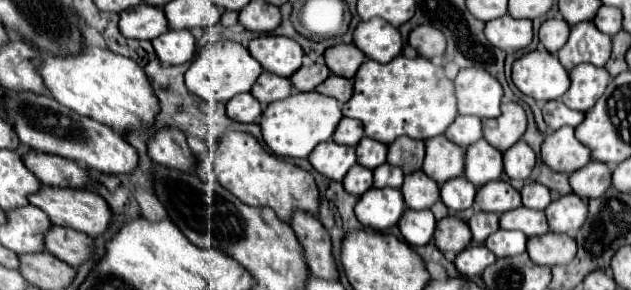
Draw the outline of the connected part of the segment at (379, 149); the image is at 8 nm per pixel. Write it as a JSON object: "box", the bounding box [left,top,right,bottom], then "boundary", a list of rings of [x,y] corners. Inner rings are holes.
{"box":[355,137,387,171],"boundary":[[[363,137],[355,149],[357,149],[357,163],[365,165],[371,171],[381,163],[385,163],[387,159],[387,145],[377,143],[375,139],[369,139],[369,137]]]}

